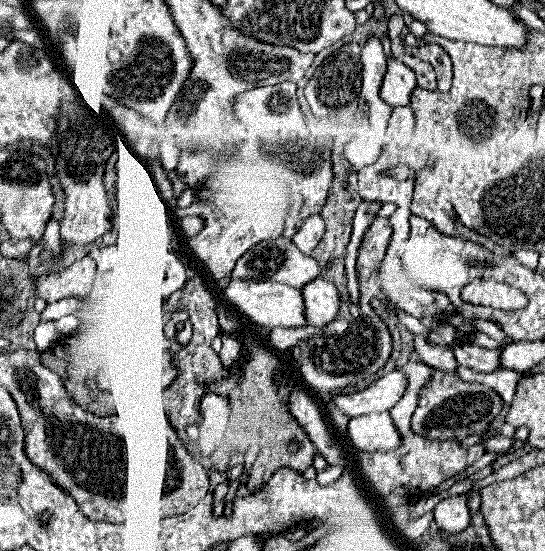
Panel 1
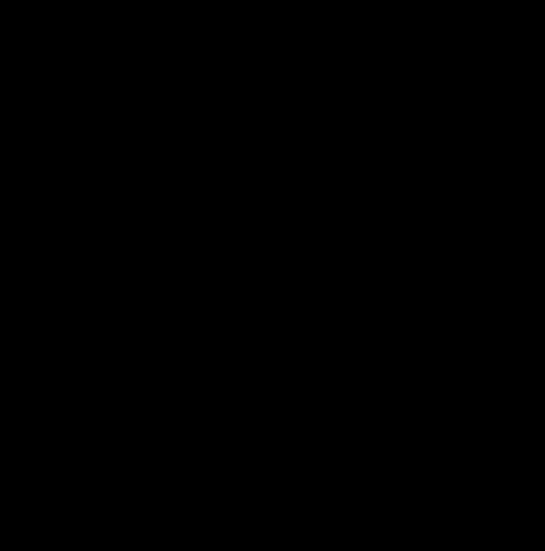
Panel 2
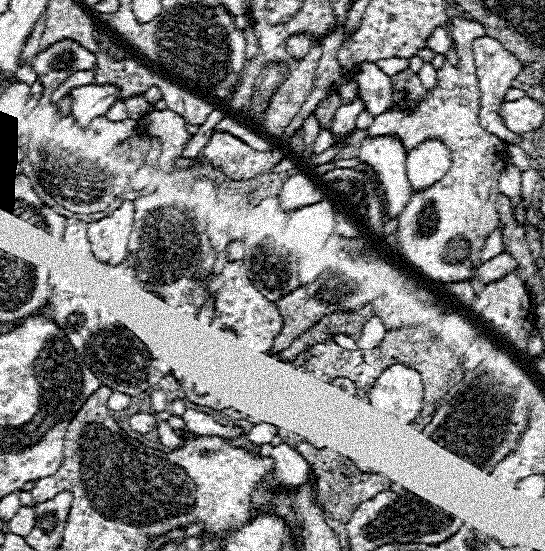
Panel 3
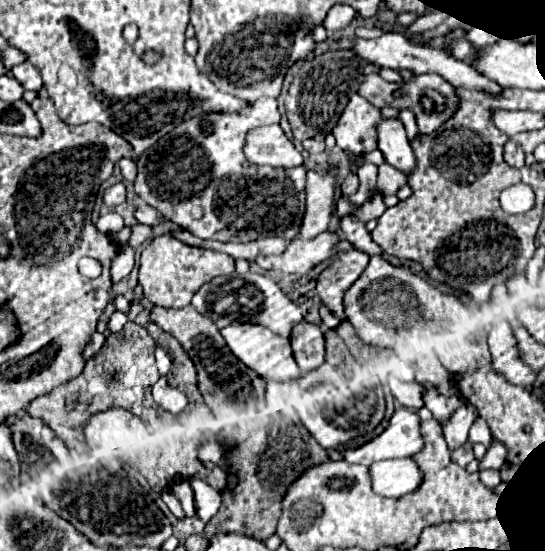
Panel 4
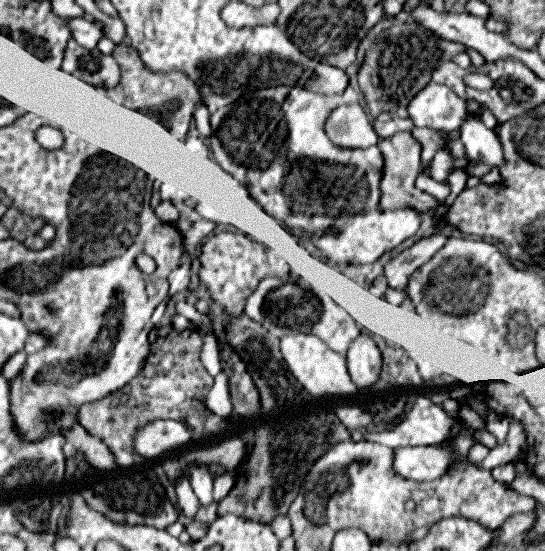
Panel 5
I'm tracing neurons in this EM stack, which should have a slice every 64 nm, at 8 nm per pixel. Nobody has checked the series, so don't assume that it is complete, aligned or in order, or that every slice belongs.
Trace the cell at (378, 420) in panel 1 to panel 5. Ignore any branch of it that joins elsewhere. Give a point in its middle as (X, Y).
(426, 464)

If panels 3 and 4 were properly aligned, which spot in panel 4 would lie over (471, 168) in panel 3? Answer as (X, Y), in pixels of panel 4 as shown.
(380, 517)

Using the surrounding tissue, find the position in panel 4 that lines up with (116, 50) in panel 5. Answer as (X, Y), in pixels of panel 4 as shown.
(33, 102)

